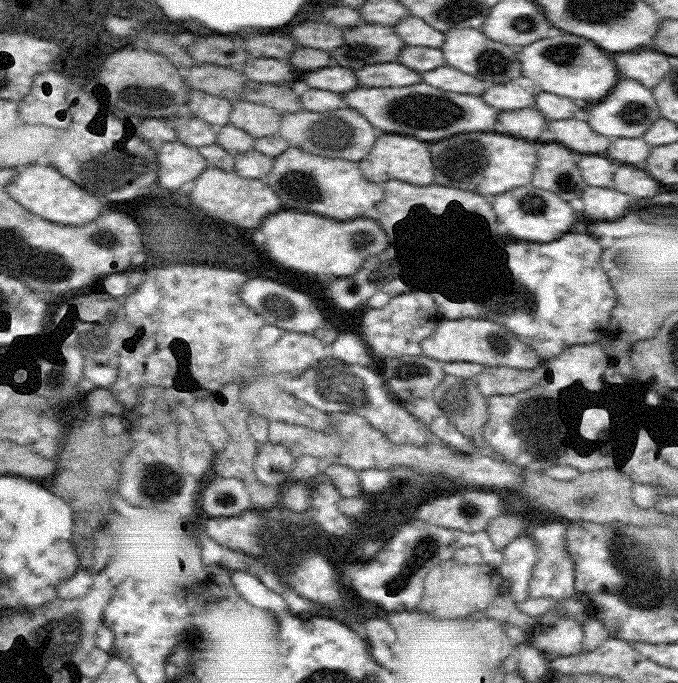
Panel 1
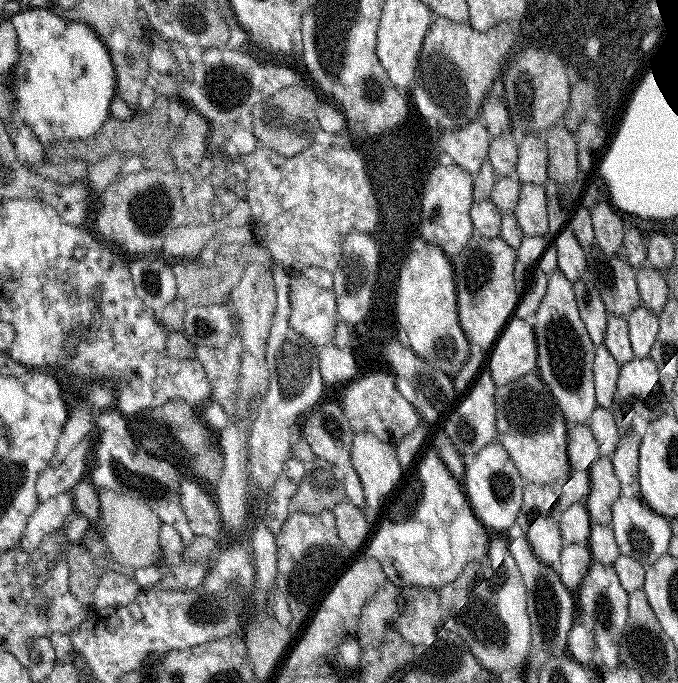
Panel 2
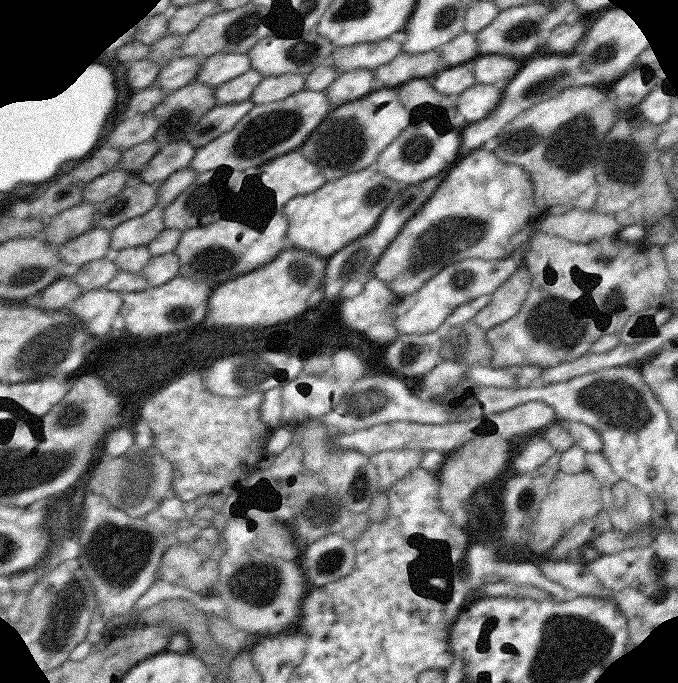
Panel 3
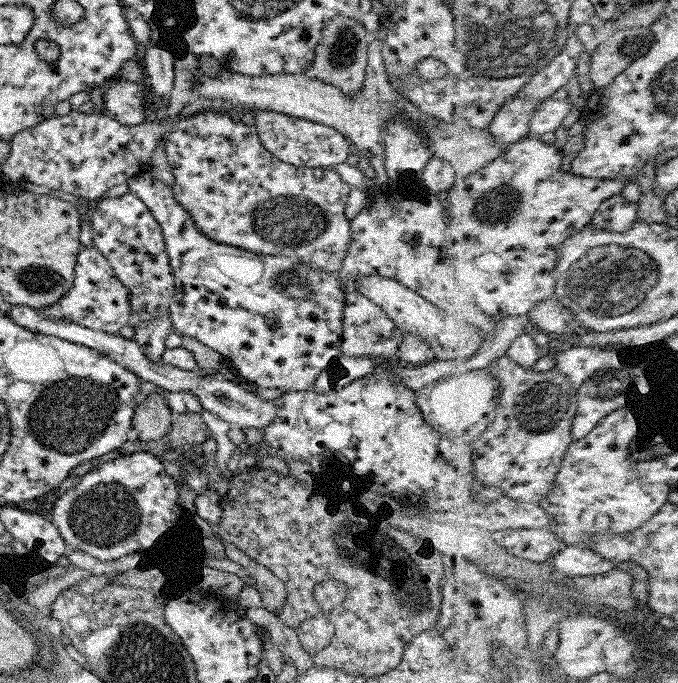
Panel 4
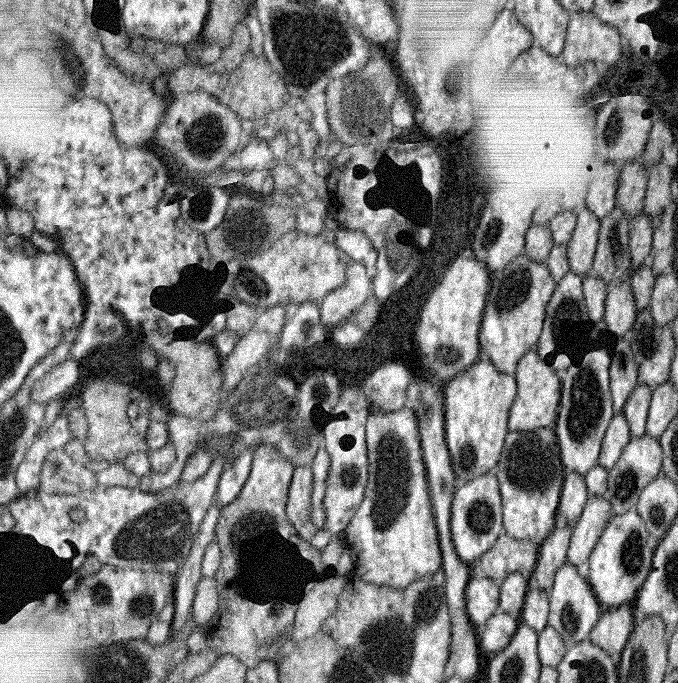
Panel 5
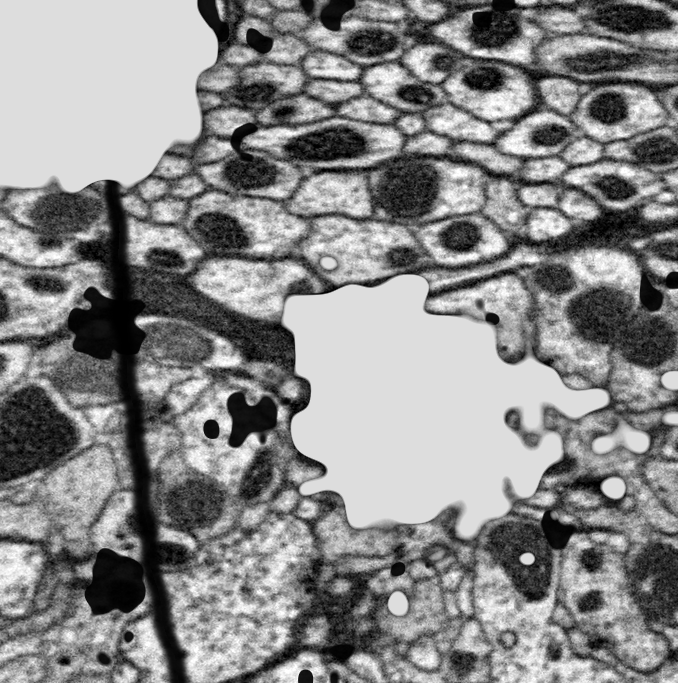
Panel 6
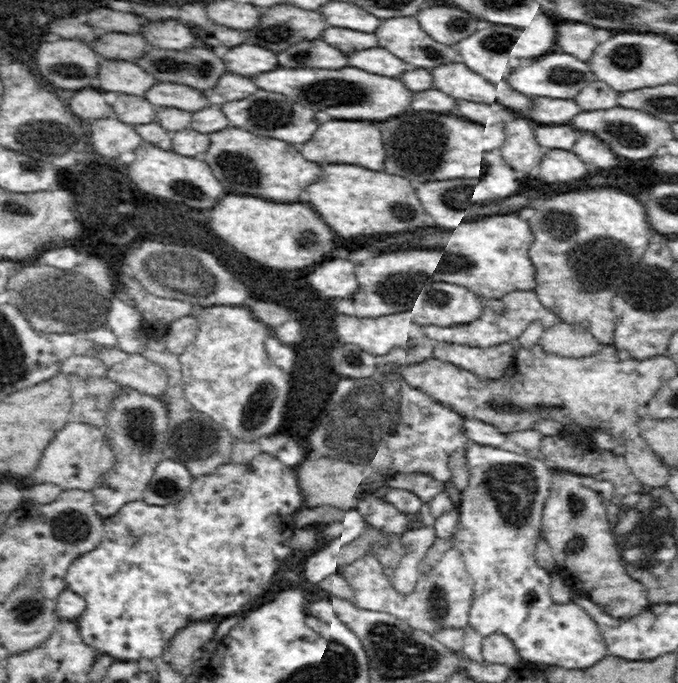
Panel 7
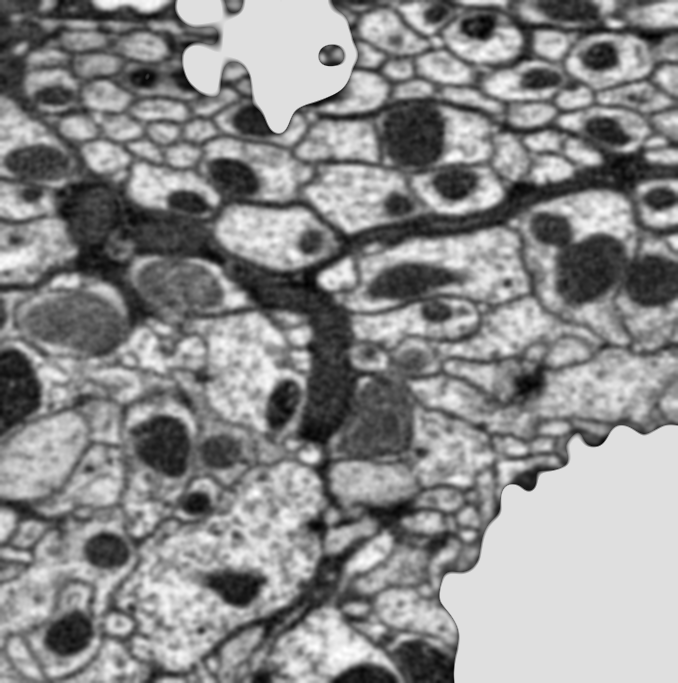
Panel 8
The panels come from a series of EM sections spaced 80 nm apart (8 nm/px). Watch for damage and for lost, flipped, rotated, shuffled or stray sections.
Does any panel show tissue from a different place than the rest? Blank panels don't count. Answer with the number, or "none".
4

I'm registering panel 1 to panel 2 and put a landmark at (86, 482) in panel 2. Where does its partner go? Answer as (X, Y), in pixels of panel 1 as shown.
(396, 615)

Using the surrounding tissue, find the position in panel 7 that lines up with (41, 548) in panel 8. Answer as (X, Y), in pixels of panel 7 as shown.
(5, 518)

